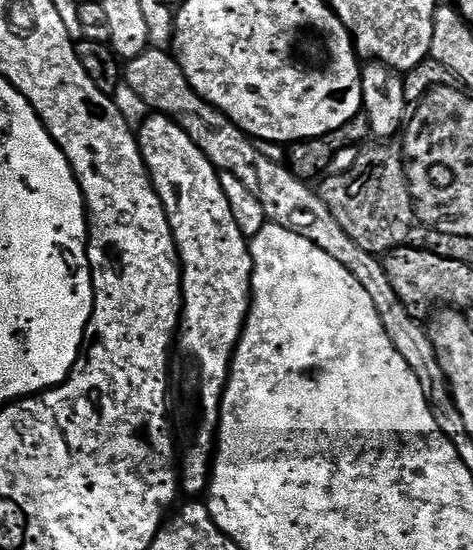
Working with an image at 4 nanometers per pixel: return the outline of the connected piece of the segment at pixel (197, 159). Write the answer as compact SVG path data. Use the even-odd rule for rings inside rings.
M153 113L145 118L144 123L136 130L135 136L137 145L141 148L149 178L152 179L155 191L163 203L173 233L177 229L233 229L233 237L241 233L239 226L235 224L234 217L231 216L231 206L227 203L227 195L223 195L221 173L209 162L207 155L203 155L203 151L195 147L191 135L187 135L183 127L176 125L172 117L167 117L163 113Z

